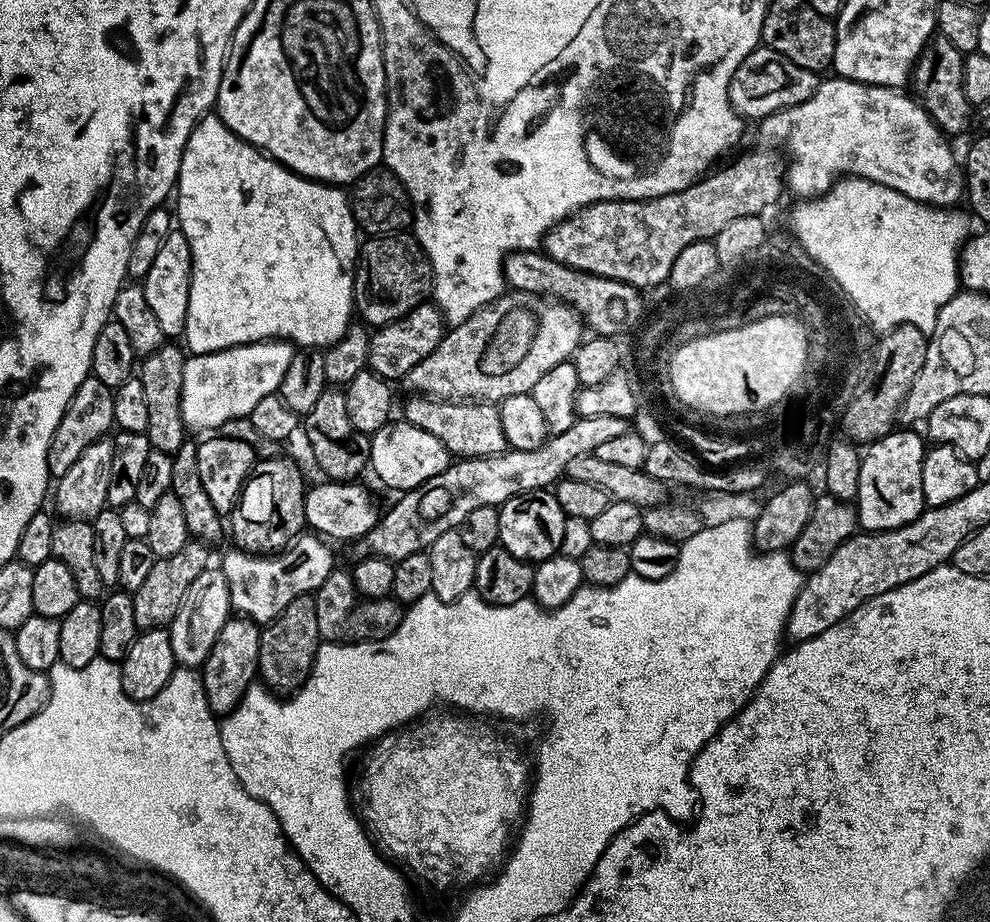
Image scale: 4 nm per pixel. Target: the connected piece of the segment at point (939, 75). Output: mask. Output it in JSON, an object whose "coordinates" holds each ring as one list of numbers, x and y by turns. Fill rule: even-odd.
{"coordinates":[[937,35,920,51,916,65,912,67,910,88,913,88,915,99,948,138,962,135,974,124,974,106,966,98,964,89,964,58,965,53,954,50,953,44]]}

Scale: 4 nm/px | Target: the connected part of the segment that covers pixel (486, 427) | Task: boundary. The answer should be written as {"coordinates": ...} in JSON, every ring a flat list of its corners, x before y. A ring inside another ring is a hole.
{"coordinates":[[419,394,404,404,403,419,407,423,426,430,426,434,434,434,438,442,449,454,456,458,469,456,501,456,509,451,506,434,502,434,502,418,500,409,492,402,453,402,425,398]]}

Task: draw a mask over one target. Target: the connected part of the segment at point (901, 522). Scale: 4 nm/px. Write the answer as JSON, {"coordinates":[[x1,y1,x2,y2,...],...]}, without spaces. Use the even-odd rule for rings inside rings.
{"coordinates":[[893,430,867,445,868,453,863,453,860,462,858,494,854,501,856,519,865,533,889,532,912,524,924,511,922,462,926,440,921,433,920,436,916,430]]}

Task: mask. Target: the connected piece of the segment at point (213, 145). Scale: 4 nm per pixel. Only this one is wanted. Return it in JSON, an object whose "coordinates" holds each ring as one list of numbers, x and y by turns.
{"coordinates":[[219,115,203,116,192,127,182,154,180,174,174,189,174,216,178,230,190,242,192,255,192,281,190,282,190,302,186,314,186,326,182,337,188,343,189,353,201,356,207,352,221,352,224,348,237,348,243,344,257,344,260,340,283,340,300,350,327,350,346,335,354,320,352,287,356,277,356,257,358,255,358,229,352,216,350,196,343,187,325,184,299,176,289,168,273,160,271,156,247,144,243,138,232,133,220,121]]}

